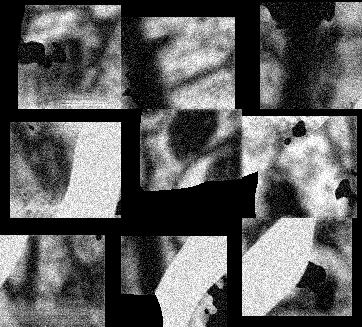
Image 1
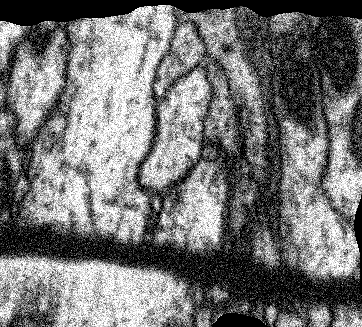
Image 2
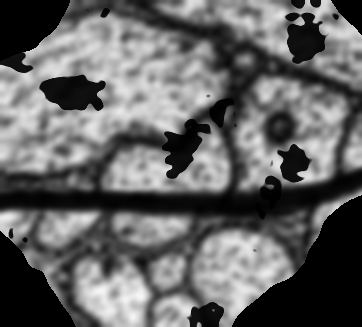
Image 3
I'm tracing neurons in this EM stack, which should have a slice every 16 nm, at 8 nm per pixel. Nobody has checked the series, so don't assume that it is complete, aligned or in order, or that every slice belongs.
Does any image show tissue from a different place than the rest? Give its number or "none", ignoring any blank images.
3

